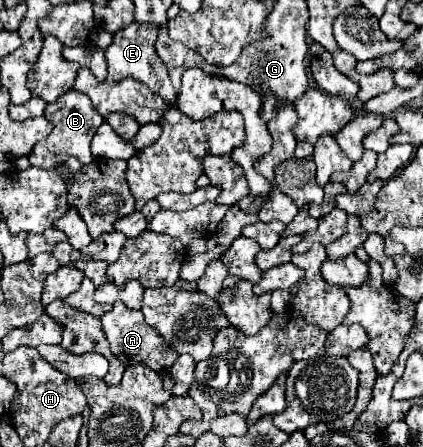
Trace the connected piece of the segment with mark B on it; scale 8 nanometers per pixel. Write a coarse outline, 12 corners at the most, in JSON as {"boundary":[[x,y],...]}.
{"boundary":[[68,90],[46,106],[52,132],[32,148],[32,166],[94,160],[104,118],[86,94]]}

